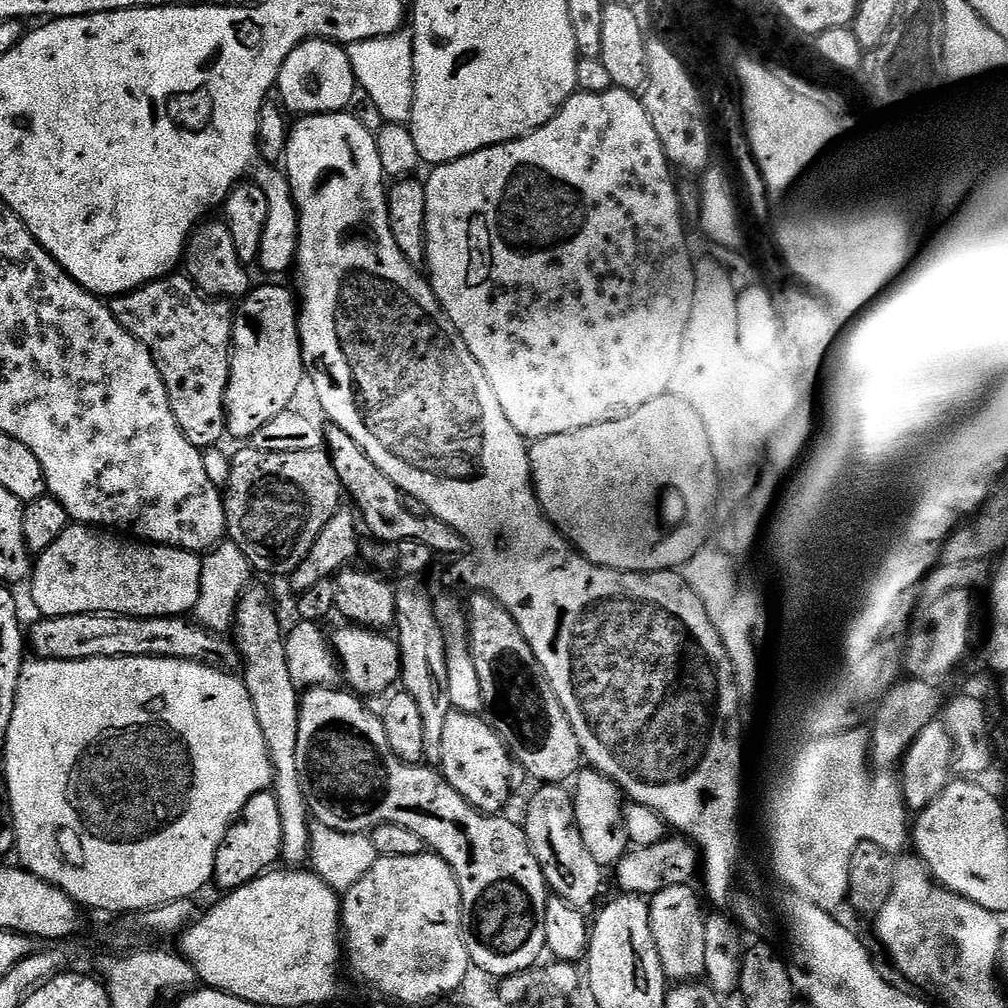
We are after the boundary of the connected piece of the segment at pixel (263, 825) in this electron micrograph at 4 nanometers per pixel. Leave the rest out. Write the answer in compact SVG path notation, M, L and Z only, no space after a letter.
M261 790L249 797L240 815L228 825L228 832L222 838L211 865L211 883L224 888L225 893L249 884L257 876L264 875L281 857L280 812L276 797L271 791Z

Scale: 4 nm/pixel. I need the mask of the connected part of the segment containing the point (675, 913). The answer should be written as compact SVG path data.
M688 884L663 888L658 890L658 894L651 896L646 904L650 941L656 947L661 970L672 982L692 982L704 975L702 930L705 913L700 912L700 900L690 889Z

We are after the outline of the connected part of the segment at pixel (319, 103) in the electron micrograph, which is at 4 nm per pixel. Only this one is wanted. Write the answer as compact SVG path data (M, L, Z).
M305 39L296 45L284 60L275 87L280 88L279 103L289 113L311 116L322 112L343 112L349 107L352 95L358 92L356 75L347 51L335 40Z

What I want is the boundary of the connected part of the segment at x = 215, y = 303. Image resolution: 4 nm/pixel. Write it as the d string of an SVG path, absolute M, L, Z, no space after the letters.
M176 275L161 276L132 292L113 296L107 305L117 322L150 350L182 434L195 448L214 448L226 436L224 394L234 308L227 299L204 295L187 275Z

